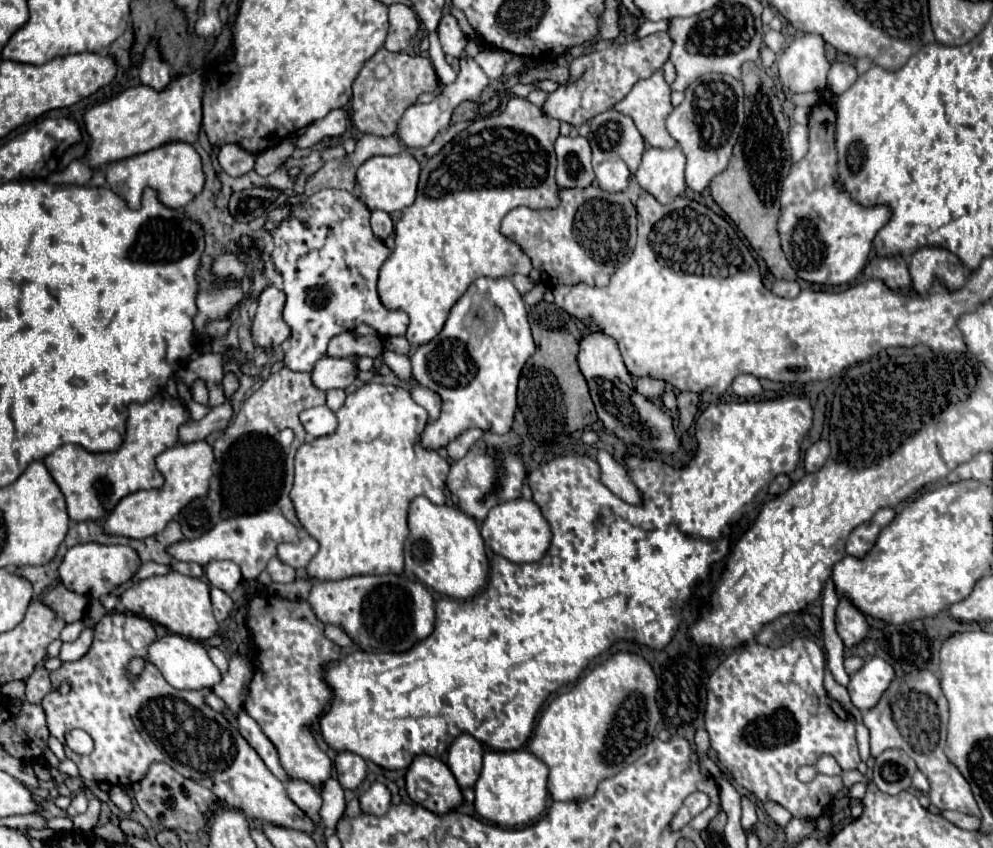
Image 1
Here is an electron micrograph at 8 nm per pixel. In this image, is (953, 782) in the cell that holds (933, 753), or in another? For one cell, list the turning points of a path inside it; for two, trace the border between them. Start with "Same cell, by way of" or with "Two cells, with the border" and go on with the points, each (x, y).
Same cell, by way of (938, 766), (954, 774)

